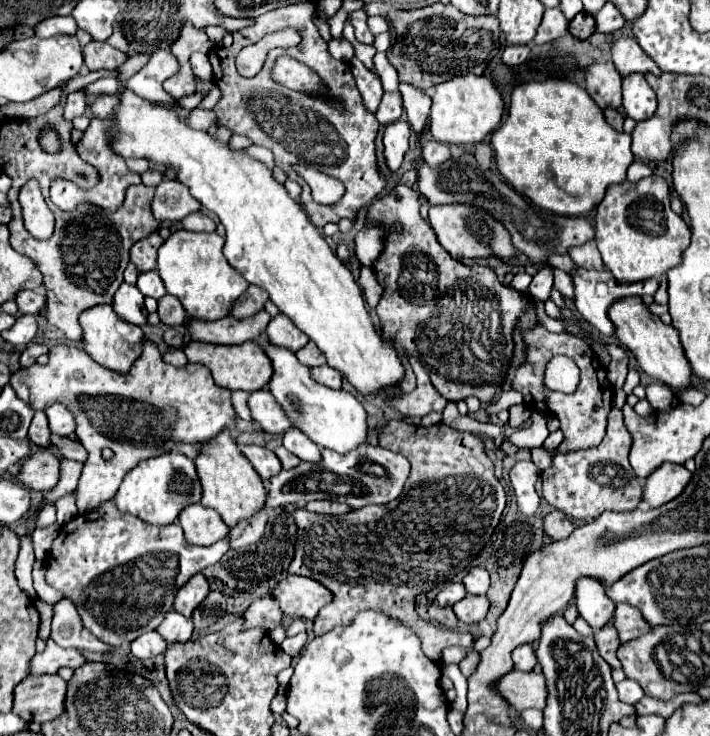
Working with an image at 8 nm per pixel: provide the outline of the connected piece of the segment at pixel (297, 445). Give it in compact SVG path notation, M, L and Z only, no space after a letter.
M291 427L285 435L283 435L283 447L287 447L293 455L297 455L303 461L311 461L311 463L319 463L321 457L321 449L299 429Z

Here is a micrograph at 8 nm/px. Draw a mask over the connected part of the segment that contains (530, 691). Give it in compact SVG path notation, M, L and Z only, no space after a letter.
M511 671L503 681L497 685L499 693L507 697L507 701L517 709L523 711L527 707L543 709L547 701L547 687L545 677L541 673L519 673Z

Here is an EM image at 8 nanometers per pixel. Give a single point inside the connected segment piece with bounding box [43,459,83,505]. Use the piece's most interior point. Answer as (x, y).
(71, 469)

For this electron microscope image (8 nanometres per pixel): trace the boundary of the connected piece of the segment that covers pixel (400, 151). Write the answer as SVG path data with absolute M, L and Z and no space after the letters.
M397 121L387 125L383 143L385 143L385 159L391 171L399 169L403 155L409 149L409 137L411 137L411 127L407 125L407 121Z

